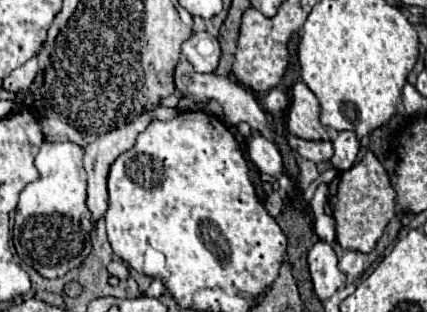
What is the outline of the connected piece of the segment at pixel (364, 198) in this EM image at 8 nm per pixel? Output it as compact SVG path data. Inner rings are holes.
M368 151L352 169L336 177L334 195L330 195L333 218L336 219L336 241L342 249L370 253L376 241L382 237L388 221L396 213L396 189L382 163L372 151ZM334 197L334 198L332 198Z

